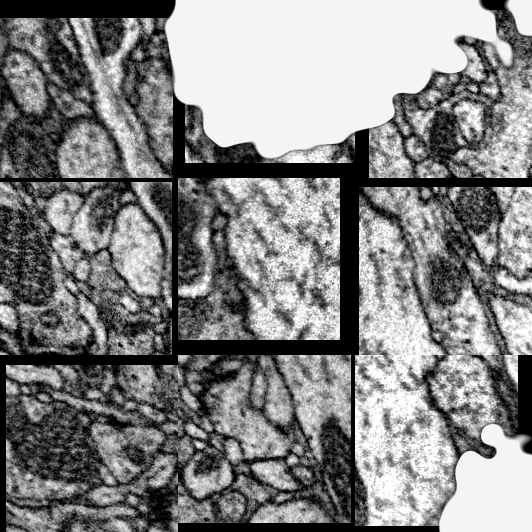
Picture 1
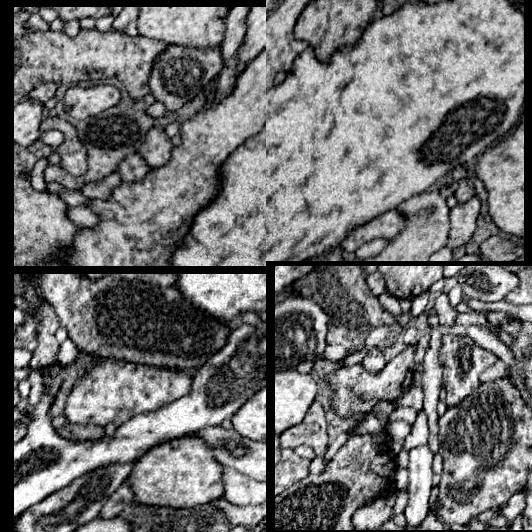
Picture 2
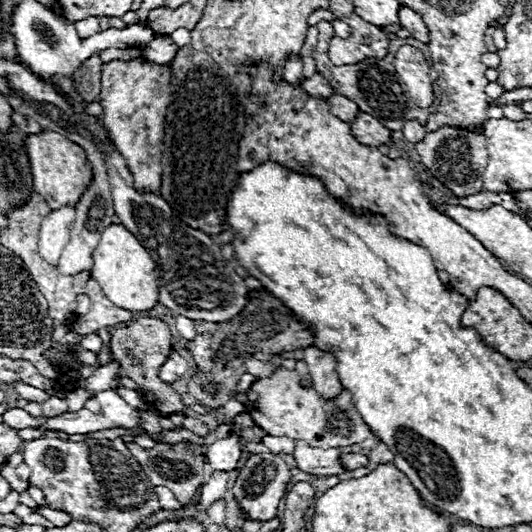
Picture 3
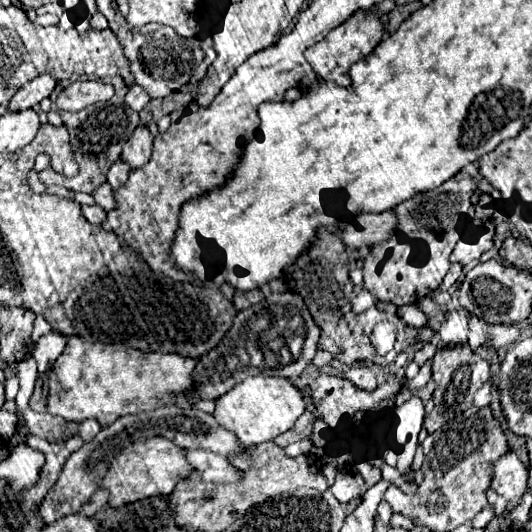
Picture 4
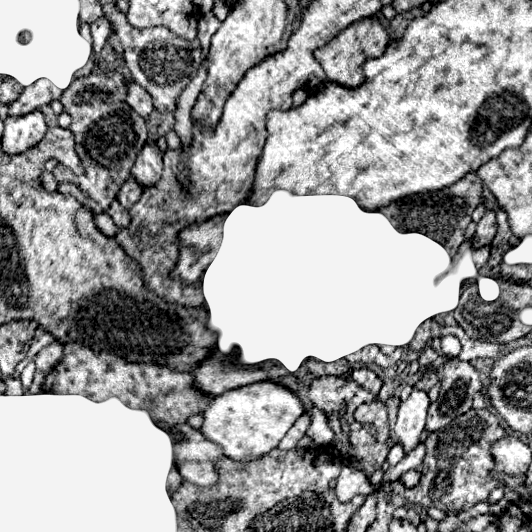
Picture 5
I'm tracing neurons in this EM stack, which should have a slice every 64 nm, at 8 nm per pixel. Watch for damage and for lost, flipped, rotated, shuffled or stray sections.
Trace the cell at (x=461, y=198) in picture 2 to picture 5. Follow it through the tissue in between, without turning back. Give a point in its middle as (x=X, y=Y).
(x=484, y=236)

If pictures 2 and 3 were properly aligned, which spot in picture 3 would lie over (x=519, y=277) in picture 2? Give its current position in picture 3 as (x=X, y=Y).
(x=271, y=515)

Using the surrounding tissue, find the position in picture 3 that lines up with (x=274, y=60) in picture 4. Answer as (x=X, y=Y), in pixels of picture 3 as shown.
(x=471, y=259)

